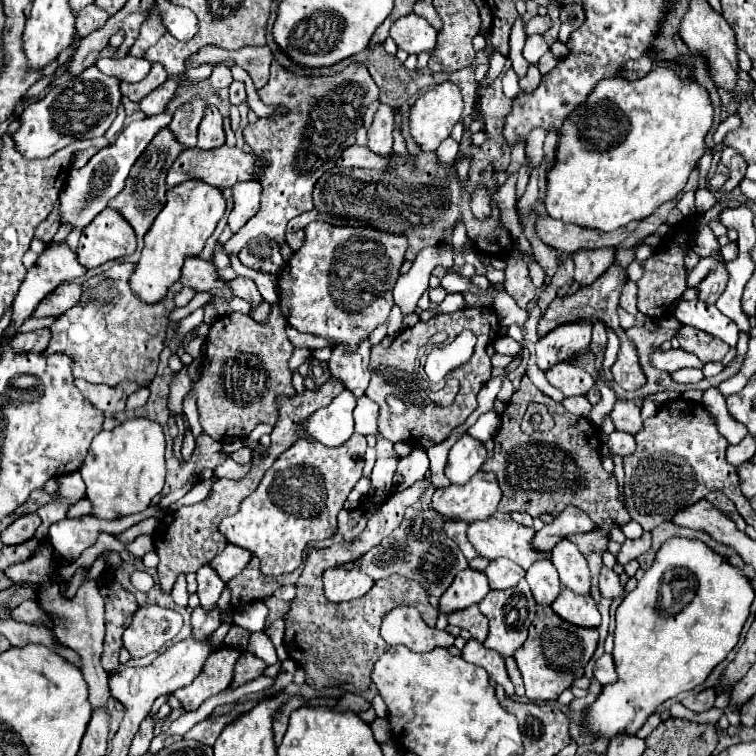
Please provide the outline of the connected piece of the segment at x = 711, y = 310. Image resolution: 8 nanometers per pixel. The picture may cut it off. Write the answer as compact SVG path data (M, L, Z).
M680 298L680 302L674 306L672 314L684 326L694 326L698 330L706 330L708 334L724 340L732 348L737 345L740 334L738 326L730 318L726 318L716 306L704 304L700 300Z

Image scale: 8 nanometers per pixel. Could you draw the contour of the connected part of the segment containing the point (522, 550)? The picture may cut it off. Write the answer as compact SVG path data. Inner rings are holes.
M488 518L484 522L472 522L468 526L468 540L476 548L476 552L488 560L508 558L522 566L530 568L532 562L550 558L550 552L534 550L532 538L536 530L522 526L514 520L498 522L498 518Z

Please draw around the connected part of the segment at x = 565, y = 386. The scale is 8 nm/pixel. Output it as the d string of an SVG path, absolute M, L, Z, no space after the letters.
M568 364L554 366L550 374L546 374L546 378L552 386L562 390L564 396L578 396L578 394L584 396L594 386L594 378L588 372Z

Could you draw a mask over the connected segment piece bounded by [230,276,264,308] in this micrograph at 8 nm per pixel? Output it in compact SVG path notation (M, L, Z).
M240 276L240 278L232 280L230 286L232 286L234 294L240 296L240 298L244 298L252 308L254 308L254 306L260 306L260 304L264 302L264 298L262 298L262 294L258 292L256 284L254 284L252 280L248 280L248 278L242 278L242 276Z

